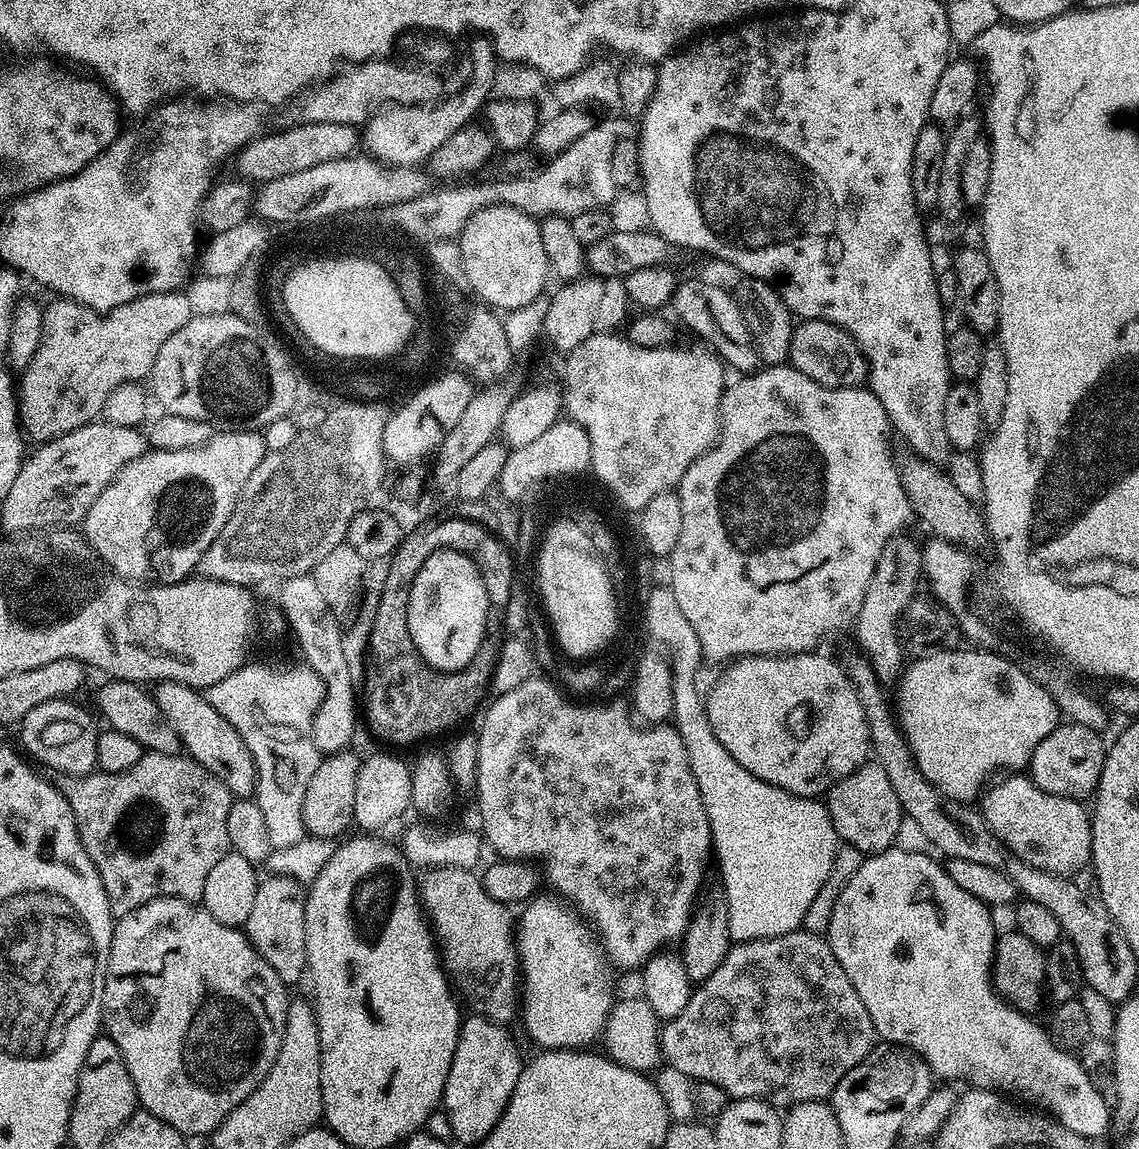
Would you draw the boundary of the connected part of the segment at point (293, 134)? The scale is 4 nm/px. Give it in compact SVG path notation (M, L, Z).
M296 122L285 132L261 134L236 153L235 175L245 182L259 186L274 178L286 178L286 174L298 174L298 170L310 170L310 166L322 166L322 162L349 159L357 151L358 132L353 125L338 122Z

